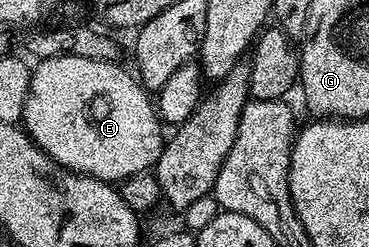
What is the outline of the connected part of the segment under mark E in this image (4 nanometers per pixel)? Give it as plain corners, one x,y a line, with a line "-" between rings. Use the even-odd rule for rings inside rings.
71,55
41,60
32,69
22,128
32,138
32,142
61,169
109,183
123,183
147,174
160,158
166,137
160,134
162,122
153,98
152,101
148,98
151,97
149,90
145,89
133,74
132,77
116,61
78,59

